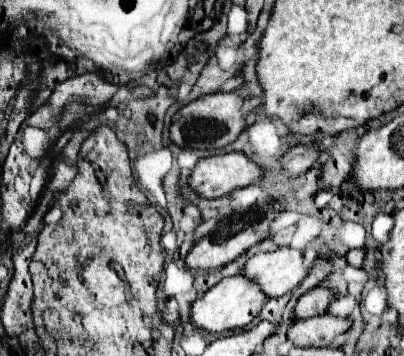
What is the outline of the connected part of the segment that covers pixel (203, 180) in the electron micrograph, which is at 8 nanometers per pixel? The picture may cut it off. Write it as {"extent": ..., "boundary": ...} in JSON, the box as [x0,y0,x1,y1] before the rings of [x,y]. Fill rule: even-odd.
{"extent":[189,152,263,198],"boundary":[[[243,152],[201,158],[189,178],[191,188],[203,198],[219,198],[237,188],[263,180],[263,168]]]}

